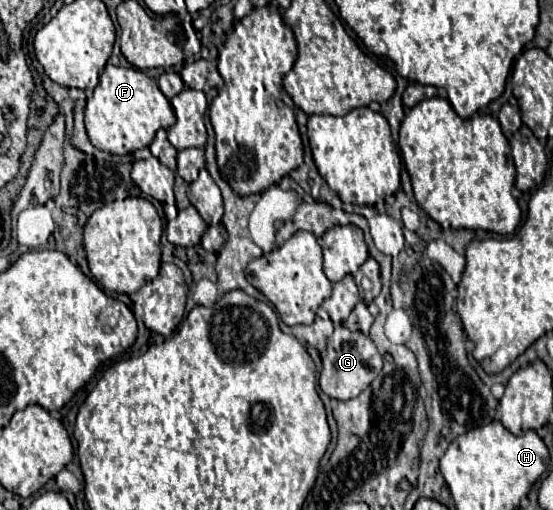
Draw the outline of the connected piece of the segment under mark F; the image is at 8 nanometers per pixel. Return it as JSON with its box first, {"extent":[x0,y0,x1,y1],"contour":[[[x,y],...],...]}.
{"extent":[85,64,175,156],"contour":[[[107,64],[85,108],[85,128],[91,144],[101,152],[117,156],[149,146],[159,128],[169,128],[173,124],[175,112],[171,102],[161,94],[153,78],[135,68],[117,68]]]}

